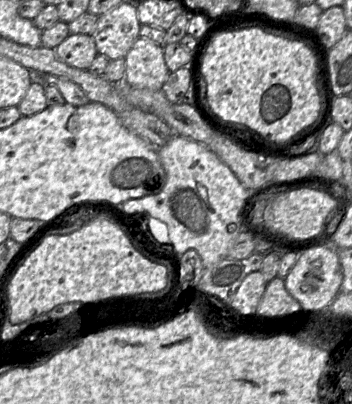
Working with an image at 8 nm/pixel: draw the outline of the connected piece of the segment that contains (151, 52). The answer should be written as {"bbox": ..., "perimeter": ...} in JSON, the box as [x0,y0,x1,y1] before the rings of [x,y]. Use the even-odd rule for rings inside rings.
{"bbox":[125,37,170,90],"perimeter":[[[139,37],[125,56],[125,82],[131,87],[161,90],[170,71],[168,70],[163,54],[163,46],[146,38]]]}

